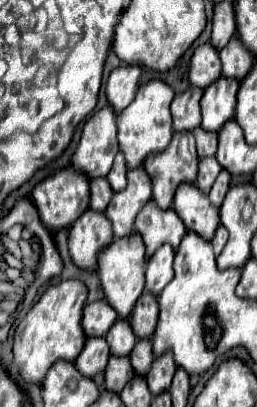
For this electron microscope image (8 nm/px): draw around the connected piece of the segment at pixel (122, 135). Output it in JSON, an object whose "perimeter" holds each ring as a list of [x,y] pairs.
{"perimeter":[[[151,79],[145,85],[139,87],[133,103],[129,103],[121,113],[117,113],[117,127],[119,127],[119,149],[125,153],[127,167],[141,167],[145,157],[155,151],[163,151],[173,135],[171,129],[171,115],[169,115],[169,105],[173,99],[173,89],[161,81],[161,79]]]}

